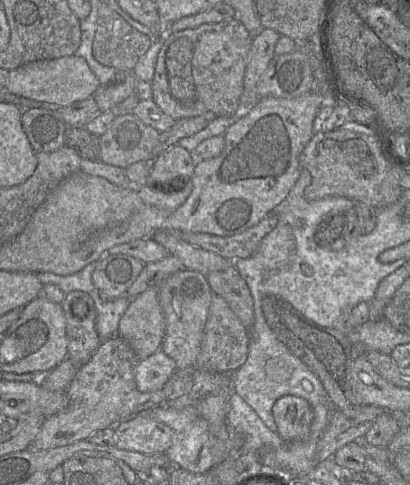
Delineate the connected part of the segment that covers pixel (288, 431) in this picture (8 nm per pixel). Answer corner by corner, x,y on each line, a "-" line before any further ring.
285,395
277,399
272,408
276,432
285,443
307,439
313,420
313,409
309,402
296,395

